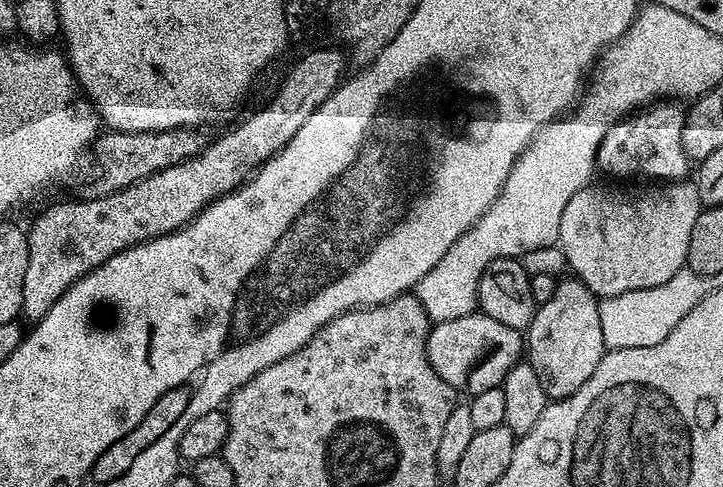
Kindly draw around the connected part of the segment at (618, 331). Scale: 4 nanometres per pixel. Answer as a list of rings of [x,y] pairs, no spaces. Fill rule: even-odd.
[[[685,270],[674,274],[670,282],[662,282],[662,286],[630,290],[621,296],[605,296],[600,300],[600,321],[602,322],[602,338],[605,349],[641,348],[642,346],[658,346],[690,309],[695,306],[698,291],[692,285],[694,276]]]

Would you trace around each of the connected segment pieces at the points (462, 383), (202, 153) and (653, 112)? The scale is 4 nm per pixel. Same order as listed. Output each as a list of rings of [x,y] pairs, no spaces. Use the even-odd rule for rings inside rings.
[[[479,310],[466,314],[466,318],[432,324],[428,334],[428,357],[434,370],[457,393],[468,392],[469,397],[501,387],[514,366],[521,363],[525,352],[526,340],[521,329],[494,322],[494,318]]]
[[[316,48],[308,52],[288,72],[288,77],[280,84],[280,89],[272,96],[272,101],[261,112],[244,120],[233,132],[220,136],[212,145],[201,147],[195,156],[184,160],[181,164],[170,166],[161,172],[150,174],[150,178],[142,178],[134,182],[134,186],[126,186],[109,196],[97,200],[77,198],[73,204],[56,204],[48,208],[27,229],[28,265],[26,266],[26,282],[22,286],[22,312],[32,322],[38,322],[48,313],[48,309],[56,300],[62,298],[72,286],[83,279],[88,272],[93,272],[114,258],[119,252],[133,248],[135,244],[144,244],[147,240],[157,240],[159,236],[170,235],[191,223],[200,216],[209,205],[236,192],[272,156],[287,147],[288,143],[300,130],[306,118],[318,110],[340,87],[345,79],[345,55],[334,48]]]
[[[657,103],[655,106],[649,107],[647,111],[637,111],[631,116],[619,120],[614,126],[610,126],[606,138],[602,138],[602,142],[598,146],[596,162],[599,171],[601,173],[603,171],[609,172],[612,176],[661,176],[659,179],[664,182],[671,182],[677,178],[683,177],[685,173],[687,173],[684,171],[690,167],[690,161],[680,148],[682,112],[679,112],[672,104],[675,103]]]

